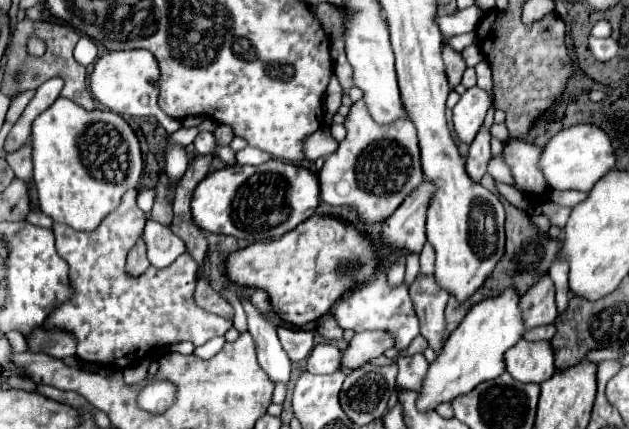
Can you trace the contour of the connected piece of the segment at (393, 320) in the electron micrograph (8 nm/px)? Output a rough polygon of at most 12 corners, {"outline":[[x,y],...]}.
{"outline":[[384,269],[334,305],[342,329],[388,331],[398,351],[420,335],[406,283]]}

